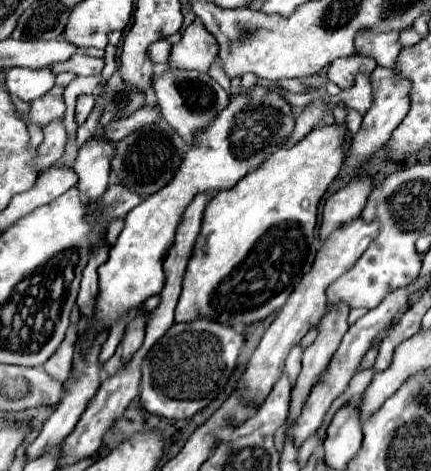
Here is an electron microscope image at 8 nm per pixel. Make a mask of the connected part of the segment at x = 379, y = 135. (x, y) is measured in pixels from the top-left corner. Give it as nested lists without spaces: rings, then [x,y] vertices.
[[[377,66],[371,72],[371,84],[373,84],[373,106],[369,112],[363,116],[361,130],[353,136],[353,146],[351,146],[351,156],[345,162],[343,174],[351,174],[359,170],[367,160],[373,158],[373,154],[385,146],[385,142],[391,138],[391,132],[397,128],[397,124],[407,116],[409,112],[409,92],[411,92],[411,82],[407,78],[397,78],[393,70]]]

